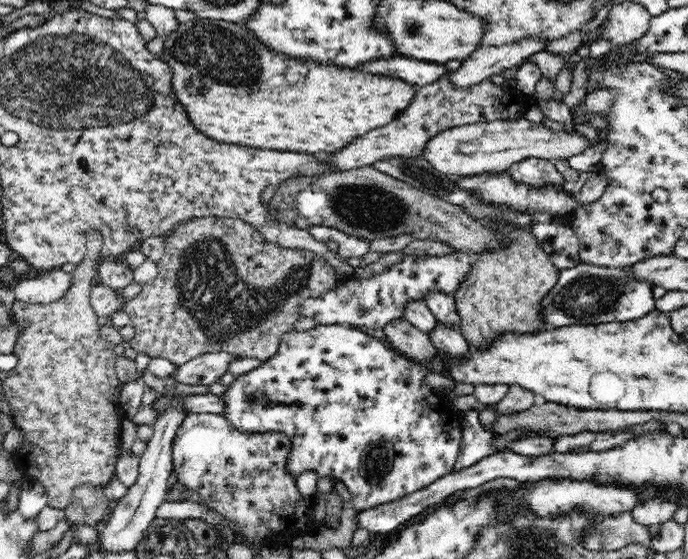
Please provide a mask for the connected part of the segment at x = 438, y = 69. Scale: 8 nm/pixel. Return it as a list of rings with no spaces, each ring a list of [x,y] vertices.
[[[400,56],[392,59],[375,59],[358,70],[372,74],[390,75],[392,78],[398,77],[402,81],[416,84],[417,87],[432,84],[440,78],[448,79],[451,73],[442,63],[411,60],[411,58]]]

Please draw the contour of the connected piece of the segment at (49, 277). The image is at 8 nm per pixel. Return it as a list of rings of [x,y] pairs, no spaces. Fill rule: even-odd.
[[[69,268],[52,269],[42,276],[16,281],[12,289],[23,304],[50,304],[70,290],[72,280]]]

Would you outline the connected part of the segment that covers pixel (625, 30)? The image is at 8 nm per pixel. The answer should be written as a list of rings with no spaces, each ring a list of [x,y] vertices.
[[[622,2],[608,12],[607,18],[608,24],[600,38],[608,40],[611,48],[615,48],[642,39],[653,17],[642,4]]]

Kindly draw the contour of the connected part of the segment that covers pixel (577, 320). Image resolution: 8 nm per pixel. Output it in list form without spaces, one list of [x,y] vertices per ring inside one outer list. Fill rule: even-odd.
[[[581,262],[575,268],[560,271],[556,286],[544,296],[540,306],[546,323],[544,328],[598,325],[642,318],[656,310],[656,299],[652,293],[654,287],[654,283],[637,279],[627,270]]]

